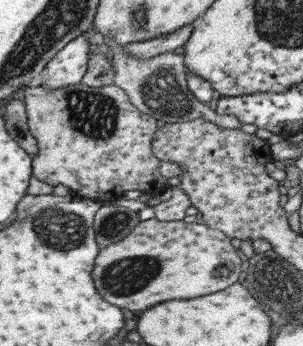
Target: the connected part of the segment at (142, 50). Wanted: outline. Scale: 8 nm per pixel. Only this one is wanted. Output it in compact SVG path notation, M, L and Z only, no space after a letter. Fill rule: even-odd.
M192 23L187 24L171 33L147 41L127 43L125 47L132 56L138 58L150 58L160 53L173 52L178 47L184 47L193 28Z

